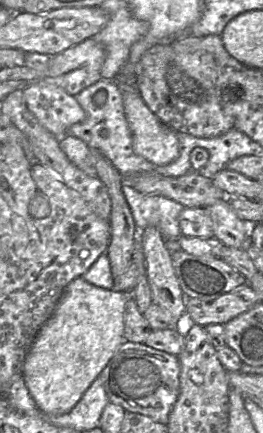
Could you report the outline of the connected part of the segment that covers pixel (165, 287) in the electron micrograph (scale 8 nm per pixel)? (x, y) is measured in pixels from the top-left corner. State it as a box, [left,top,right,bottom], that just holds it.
[141,226,186,326]

